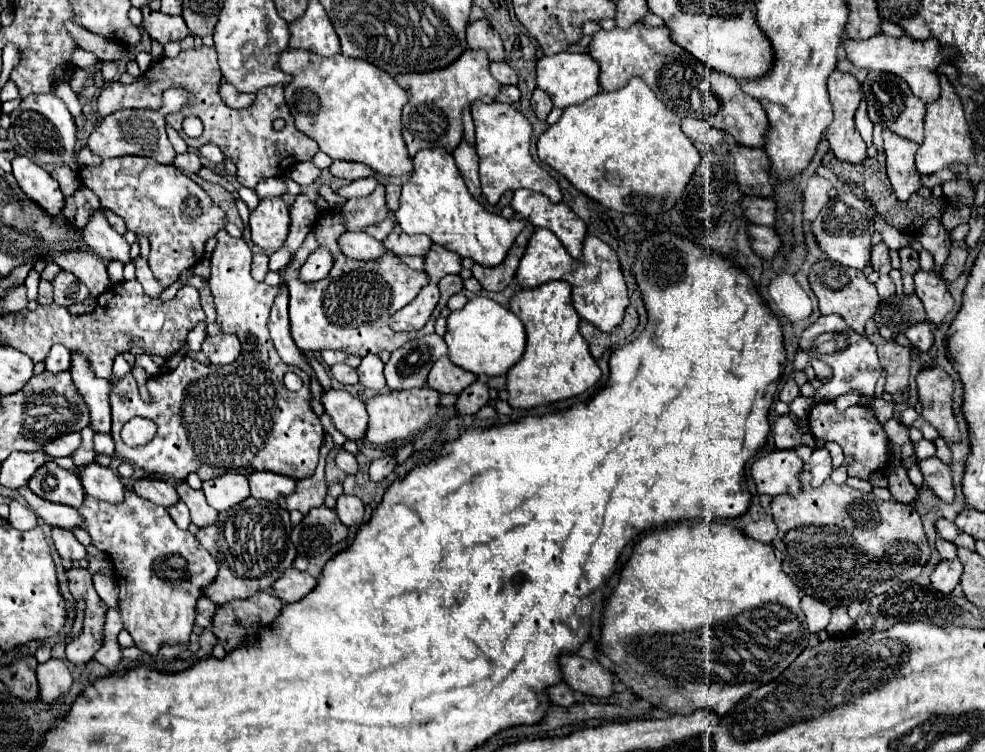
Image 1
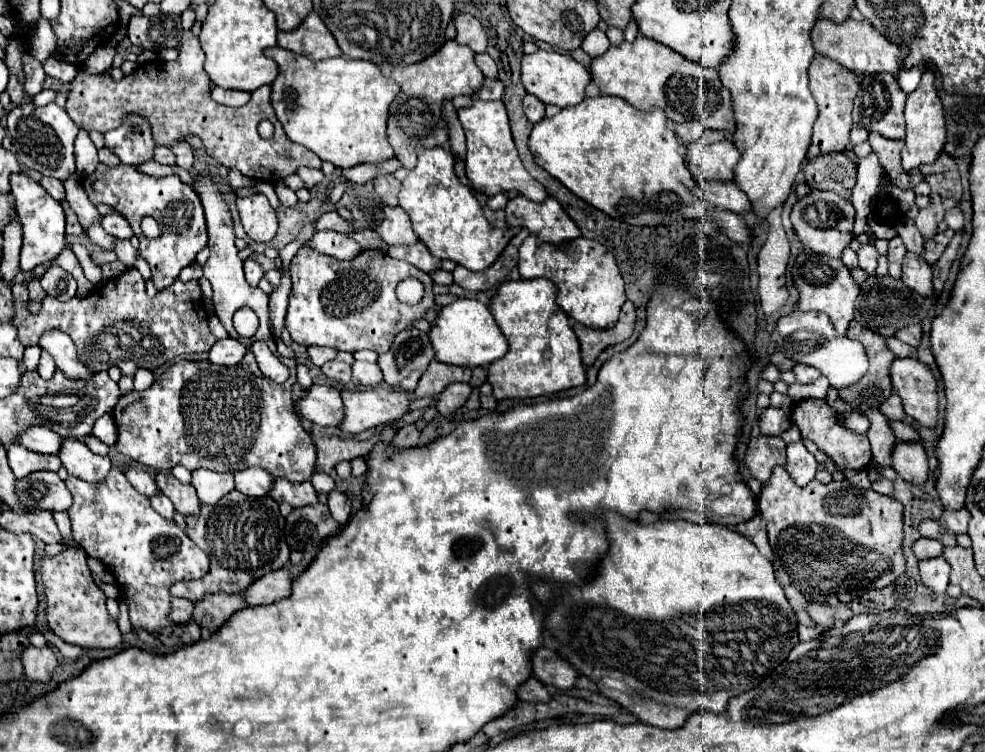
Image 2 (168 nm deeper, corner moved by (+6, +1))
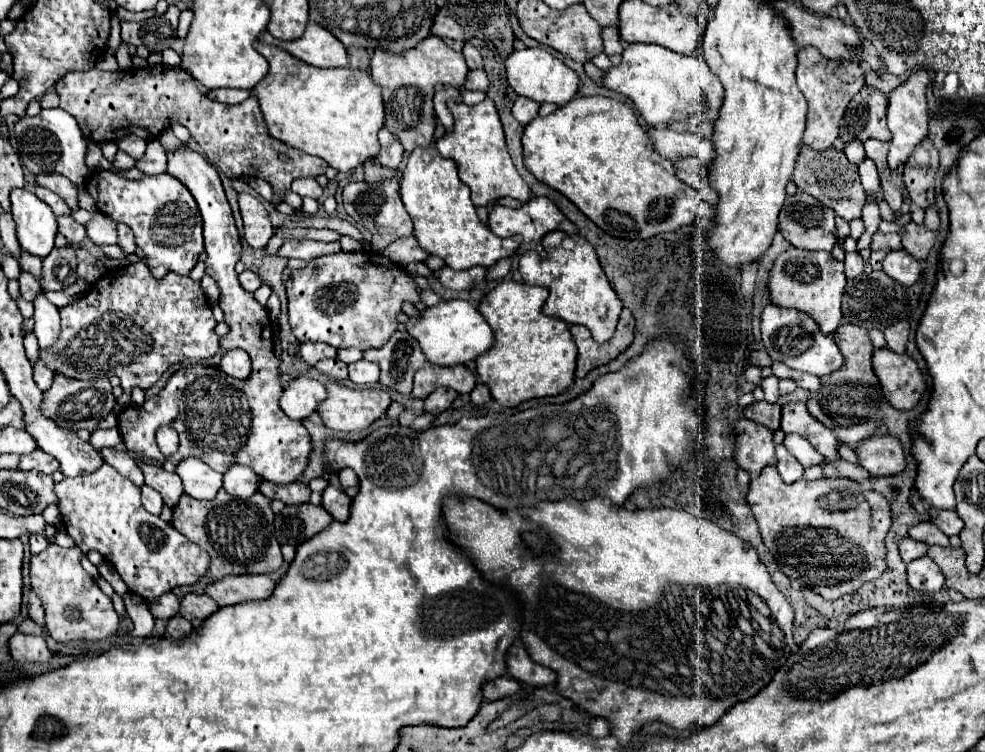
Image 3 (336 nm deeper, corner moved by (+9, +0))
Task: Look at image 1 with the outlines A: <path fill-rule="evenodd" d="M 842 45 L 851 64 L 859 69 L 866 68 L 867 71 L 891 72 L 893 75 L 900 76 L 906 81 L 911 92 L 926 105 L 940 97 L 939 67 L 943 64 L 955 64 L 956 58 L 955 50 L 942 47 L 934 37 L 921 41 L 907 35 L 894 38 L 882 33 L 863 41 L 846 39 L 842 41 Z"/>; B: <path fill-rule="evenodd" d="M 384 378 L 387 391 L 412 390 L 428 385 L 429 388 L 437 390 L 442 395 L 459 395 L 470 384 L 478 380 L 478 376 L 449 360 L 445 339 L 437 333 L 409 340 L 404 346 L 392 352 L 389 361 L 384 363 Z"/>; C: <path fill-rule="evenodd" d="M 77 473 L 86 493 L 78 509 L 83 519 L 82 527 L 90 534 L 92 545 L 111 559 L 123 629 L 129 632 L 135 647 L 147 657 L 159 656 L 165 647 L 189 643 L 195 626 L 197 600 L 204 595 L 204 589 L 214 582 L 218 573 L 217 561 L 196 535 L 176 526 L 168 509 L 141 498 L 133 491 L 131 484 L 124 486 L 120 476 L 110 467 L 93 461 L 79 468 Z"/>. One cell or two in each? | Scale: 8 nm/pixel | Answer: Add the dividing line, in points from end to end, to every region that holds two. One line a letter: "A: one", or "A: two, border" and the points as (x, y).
A: one
B: two, border (447, 355), (441, 355), (432, 364), (427, 374), (427, 384)
C: two, border (125, 486), (124, 497), (118, 503), (110, 503), (91, 495), (86, 495)

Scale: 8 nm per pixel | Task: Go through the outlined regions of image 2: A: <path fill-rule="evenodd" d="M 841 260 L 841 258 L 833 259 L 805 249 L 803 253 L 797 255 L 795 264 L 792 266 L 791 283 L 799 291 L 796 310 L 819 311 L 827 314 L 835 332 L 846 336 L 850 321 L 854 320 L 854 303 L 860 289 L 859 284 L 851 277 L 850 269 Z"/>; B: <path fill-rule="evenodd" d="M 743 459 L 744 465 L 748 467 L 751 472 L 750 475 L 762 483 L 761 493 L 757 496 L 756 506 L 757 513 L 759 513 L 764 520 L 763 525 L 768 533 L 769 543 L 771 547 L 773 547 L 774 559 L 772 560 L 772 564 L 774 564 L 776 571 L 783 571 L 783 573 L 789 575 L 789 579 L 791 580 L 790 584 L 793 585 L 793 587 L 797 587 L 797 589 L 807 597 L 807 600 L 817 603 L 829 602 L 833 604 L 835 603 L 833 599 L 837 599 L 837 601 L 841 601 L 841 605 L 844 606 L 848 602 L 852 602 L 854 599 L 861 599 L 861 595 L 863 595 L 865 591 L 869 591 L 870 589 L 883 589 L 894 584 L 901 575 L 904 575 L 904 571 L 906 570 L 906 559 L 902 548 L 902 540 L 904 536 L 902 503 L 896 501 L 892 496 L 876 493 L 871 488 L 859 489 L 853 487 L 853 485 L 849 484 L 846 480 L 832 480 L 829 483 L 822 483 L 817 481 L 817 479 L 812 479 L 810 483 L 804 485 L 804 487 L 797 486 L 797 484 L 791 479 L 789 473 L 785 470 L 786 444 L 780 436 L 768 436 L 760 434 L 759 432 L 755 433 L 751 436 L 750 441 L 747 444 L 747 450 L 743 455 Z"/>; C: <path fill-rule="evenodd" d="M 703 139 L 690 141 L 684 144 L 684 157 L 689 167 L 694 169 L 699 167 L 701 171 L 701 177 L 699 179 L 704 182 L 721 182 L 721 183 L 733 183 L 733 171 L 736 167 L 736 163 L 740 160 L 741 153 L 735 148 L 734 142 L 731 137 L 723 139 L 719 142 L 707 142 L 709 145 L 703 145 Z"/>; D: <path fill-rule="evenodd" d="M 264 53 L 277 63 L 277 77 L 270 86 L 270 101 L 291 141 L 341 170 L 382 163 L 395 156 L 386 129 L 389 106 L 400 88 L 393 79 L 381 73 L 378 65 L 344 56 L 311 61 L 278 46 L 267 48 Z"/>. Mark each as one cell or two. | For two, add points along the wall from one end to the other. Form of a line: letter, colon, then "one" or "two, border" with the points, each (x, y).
A: one
B: two, border (783, 466), (776, 466), (762, 484)
C: one
D: one

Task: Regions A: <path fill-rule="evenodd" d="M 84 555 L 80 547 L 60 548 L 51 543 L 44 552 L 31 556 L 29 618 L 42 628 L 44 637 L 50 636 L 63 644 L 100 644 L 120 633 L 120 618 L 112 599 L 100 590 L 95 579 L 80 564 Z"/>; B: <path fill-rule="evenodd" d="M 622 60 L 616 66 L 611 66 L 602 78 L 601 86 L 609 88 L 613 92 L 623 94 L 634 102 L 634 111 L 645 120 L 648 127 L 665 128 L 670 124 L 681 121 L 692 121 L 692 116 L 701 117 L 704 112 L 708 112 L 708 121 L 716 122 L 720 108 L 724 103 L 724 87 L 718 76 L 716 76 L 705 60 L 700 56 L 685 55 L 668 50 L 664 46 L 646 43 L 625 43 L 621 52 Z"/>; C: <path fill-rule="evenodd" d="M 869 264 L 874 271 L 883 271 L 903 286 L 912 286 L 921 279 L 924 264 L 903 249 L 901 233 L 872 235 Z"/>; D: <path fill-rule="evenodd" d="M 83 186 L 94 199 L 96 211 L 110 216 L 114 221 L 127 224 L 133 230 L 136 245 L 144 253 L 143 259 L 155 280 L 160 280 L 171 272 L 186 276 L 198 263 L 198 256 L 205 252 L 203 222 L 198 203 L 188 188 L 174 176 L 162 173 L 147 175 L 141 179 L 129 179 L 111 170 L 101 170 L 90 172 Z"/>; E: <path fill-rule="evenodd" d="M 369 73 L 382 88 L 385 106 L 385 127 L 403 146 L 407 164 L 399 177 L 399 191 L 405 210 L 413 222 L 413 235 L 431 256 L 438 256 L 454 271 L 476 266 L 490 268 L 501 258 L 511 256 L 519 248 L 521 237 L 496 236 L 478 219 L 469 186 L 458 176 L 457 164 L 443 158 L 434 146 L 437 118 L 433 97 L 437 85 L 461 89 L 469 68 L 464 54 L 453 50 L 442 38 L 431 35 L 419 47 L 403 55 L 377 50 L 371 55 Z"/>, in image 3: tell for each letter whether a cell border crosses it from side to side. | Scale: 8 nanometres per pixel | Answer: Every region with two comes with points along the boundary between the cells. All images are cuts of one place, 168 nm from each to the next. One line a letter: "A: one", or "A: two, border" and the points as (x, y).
A: two, border (30, 590), (41, 603), (44, 612), (44, 626), (49, 635)
B: one
C: two, border (902, 249), (893, 249), (882, 260), (883, 270)
D: one
E: two, border (433, 146), (419, 146), (406, 155)

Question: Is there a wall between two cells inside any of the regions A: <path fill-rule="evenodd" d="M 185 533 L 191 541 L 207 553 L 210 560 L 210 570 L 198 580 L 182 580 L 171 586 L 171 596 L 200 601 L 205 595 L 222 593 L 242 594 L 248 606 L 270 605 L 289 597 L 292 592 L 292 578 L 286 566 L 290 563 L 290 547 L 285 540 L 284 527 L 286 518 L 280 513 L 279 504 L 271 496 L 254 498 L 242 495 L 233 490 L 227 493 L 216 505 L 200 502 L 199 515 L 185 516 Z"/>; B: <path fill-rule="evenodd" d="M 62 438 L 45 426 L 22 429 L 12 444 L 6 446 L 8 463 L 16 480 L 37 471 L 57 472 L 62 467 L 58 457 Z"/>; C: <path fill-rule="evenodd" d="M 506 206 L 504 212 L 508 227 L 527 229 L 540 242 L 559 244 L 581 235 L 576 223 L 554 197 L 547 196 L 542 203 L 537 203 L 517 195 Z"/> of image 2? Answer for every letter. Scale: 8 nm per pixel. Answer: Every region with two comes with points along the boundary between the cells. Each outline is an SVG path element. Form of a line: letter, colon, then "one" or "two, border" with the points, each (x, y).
A: two, border (285, 568), (270, 570), (261, 575), (242, 594)
B: two, border (13, 442), (34, 452), (57, 454)
C: one

